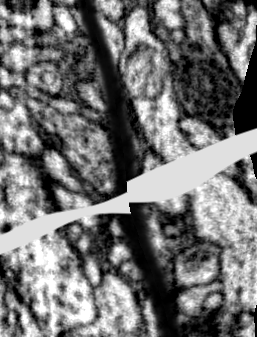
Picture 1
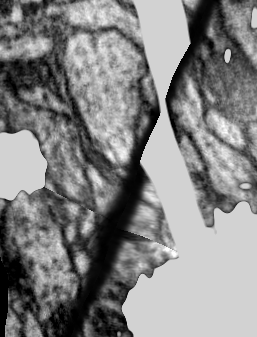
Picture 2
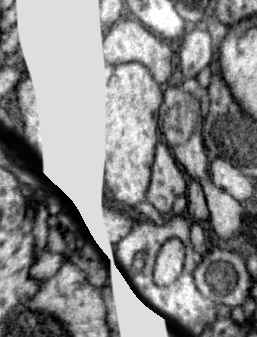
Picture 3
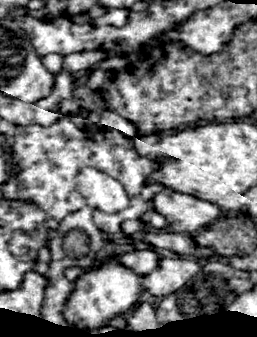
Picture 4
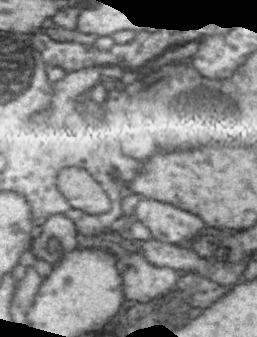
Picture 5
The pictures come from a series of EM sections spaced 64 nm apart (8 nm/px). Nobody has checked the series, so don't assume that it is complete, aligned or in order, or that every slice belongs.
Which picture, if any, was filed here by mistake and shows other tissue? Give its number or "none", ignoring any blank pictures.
none

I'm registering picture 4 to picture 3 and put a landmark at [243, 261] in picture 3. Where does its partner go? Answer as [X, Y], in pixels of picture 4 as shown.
[87, 268]

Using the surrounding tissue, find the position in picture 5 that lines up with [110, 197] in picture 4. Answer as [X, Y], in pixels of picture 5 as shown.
[92, 200]

